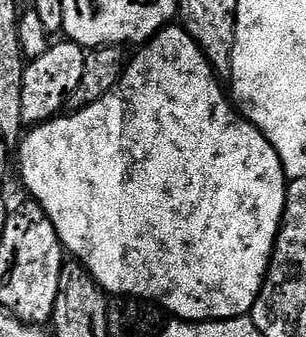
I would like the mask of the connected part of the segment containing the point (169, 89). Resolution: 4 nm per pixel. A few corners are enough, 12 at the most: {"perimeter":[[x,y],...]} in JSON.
{"perimeter":[[186,29],[18,176],[104,293],[246,317],[287,172]]}

